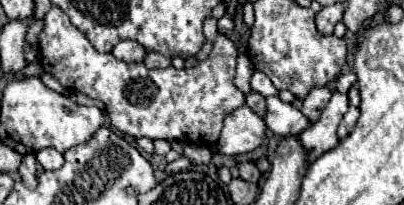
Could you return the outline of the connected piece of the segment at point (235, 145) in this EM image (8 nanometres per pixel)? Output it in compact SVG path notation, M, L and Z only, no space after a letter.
M241 106L225 116L219 136L221 154L245 154L255 150L265 138L265 122L249 106Z

